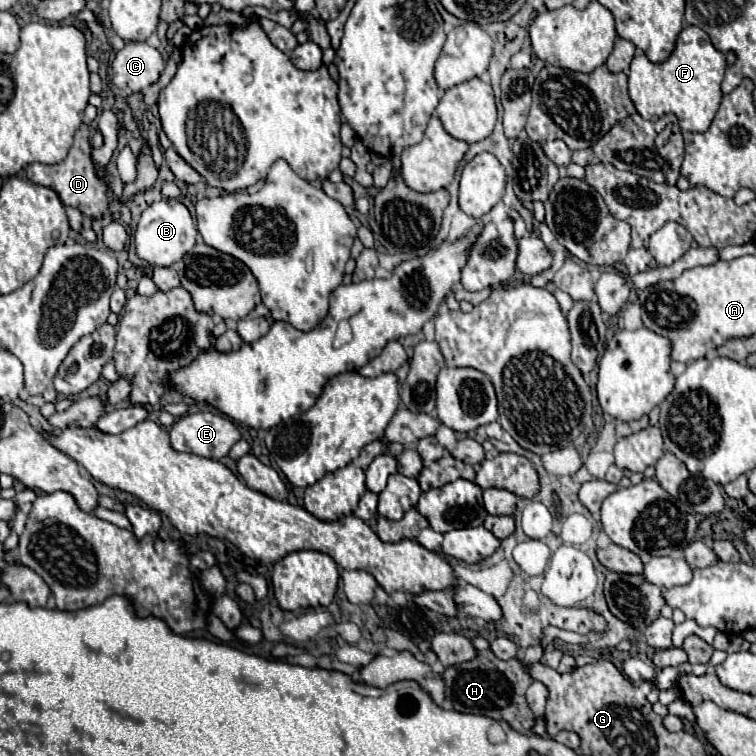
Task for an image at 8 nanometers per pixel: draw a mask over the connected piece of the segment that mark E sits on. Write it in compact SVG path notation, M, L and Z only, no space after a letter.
M196 410L180 416L170 428L170 444L176 452L220 460L240 440L238 428L224 416Z

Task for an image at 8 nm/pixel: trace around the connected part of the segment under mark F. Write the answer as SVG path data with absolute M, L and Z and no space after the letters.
M684 26L678 34L676 48L666 62L650 64L644 52L636 50L628 72L628 92L644 120L656 122L660 116L672 112L678 120L690 122L690 132L704 132L722 102L720 82L724 78L724 70L726 56L712 46L708 34L696 26Z

